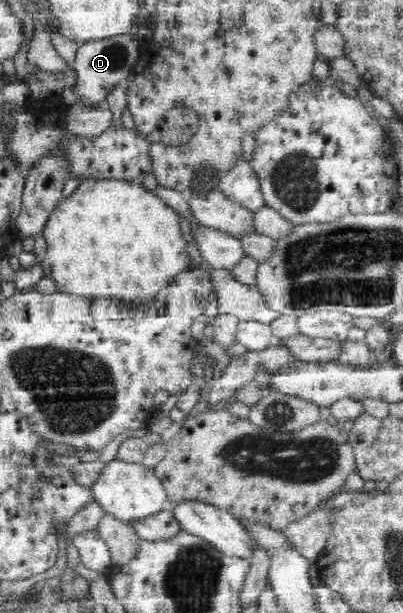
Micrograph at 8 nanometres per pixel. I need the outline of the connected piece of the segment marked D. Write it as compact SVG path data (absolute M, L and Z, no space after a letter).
M131 34L79 44L76 60L73 63L73 69L78 76L74 90L86 108L94 109L98 102L103 104L108 91L115 84L126 81L140 56L140 45L135 35Z

